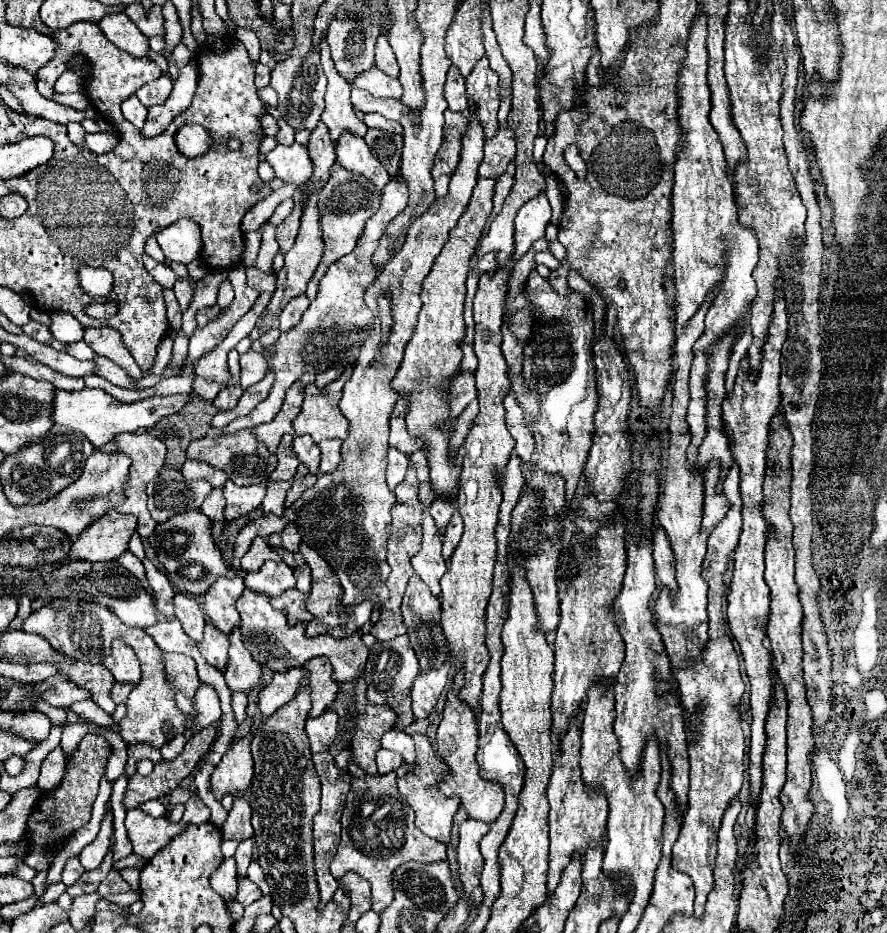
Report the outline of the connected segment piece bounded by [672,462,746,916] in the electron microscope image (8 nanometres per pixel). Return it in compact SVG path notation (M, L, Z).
M732 462L728 476L724 480L724 494L734 504L728 516L738 518L724 518L718 528L710 534L707 541L707 553L702 564L702 575L708 583L708 642L704 652L698 660L688 668L676 668L674 676L680 684L680 700L684 702L684 710L688 712L690 726L696 732L696 742L688 744L690 754L690 792L688 792L688 812L684 814L680 836L672 848L672 866L680 872L686 872L694 880L696 900L694 900L694 914L702 916L706 896L714 884L714 858L716 858L716 832L720 828L720 816L724 808L728 808L728 800L736 796L742 788L746 766L745 737L740 726L740 712L738 702L744 694L744 682L738 668L738 656L732 646L726 616L722 612L722 596L724 596L724 570L728 556L734 552L738 544L738 536L742 532L742 518L740 518L740 490L738 490L738 464Z

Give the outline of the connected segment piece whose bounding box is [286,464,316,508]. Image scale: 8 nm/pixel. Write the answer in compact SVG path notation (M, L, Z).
M300 464L298 472L296 472L296 478L292 482L292 488L288 490L288 496L286 496L286 508L292 506L300 498L300 494L304 490L308 490L310 486L314 486L314 482L316 482L316 474L310 474L308 468L304 468L304 464Z

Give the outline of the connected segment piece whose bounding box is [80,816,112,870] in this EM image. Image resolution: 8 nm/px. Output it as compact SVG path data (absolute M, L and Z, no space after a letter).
M106 816L106 818L104 818L104 826L102 826L98 838L80 852L80 862L82 862L82 866L84 866L86 870L98 868L100 862L102 862L102 858L106 856L108 846L110 846L110 834L112 834L112 824L110 824L110 822L112 822L112 818Z

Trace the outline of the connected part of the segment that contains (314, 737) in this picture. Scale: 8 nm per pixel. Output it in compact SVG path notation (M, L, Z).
M326 710L318 718L308 718L306 734L310 738L312 754L330 750L334 738L338 736L338 714L334 710Z

